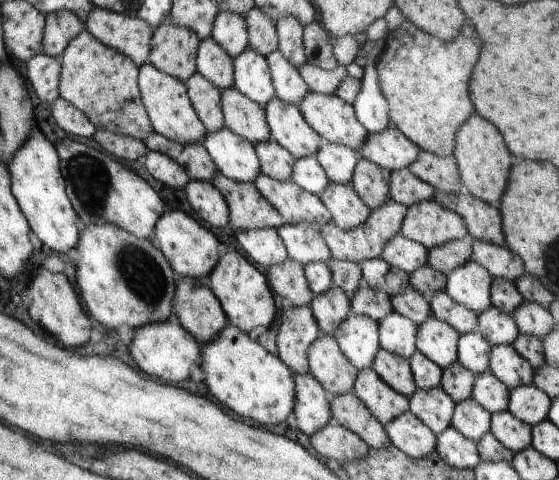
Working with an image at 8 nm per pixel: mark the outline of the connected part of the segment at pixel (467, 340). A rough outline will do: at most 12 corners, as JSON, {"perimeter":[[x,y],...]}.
{"perimeter":[[461,334],[458,362],[475,377],[490,369],[492,345]]}

